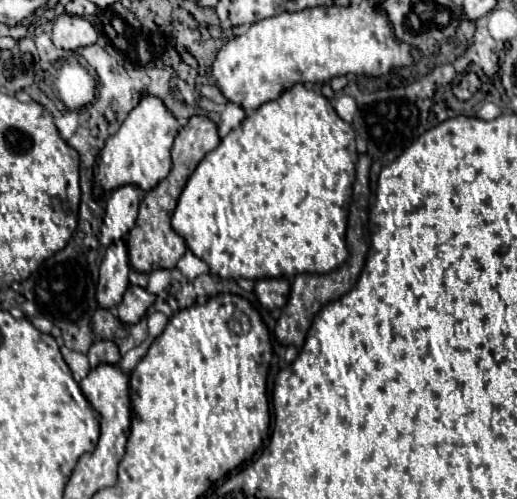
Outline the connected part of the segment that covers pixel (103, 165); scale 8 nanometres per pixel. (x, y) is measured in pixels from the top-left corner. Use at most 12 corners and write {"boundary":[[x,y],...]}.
{"boundary":[[145,95],[99,151],[95,197],[169,175],[177,119]]}

